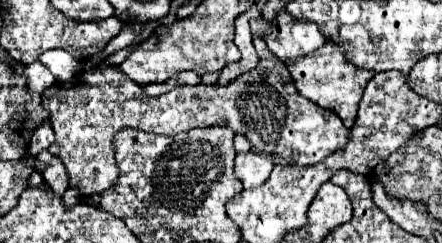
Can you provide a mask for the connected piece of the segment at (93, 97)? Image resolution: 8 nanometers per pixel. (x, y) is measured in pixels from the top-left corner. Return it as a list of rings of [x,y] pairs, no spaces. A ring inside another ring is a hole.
[[[254,37],[254,47],[260,57],[258,67],[240,75],[226,87],[178,85],[166,95],[146,97],[142,87],[128,78],[116,85],[116,72],[123,72],[117,66],[81,71],[64,85],[48,87],[42,93],[42,105],[52,113],[50,125],[56,133],[56,141],[48,151],[60,157],[66,165],[70,187],[76,187],[82,195],[90,197],[92,193],[102,193],[114,185],[118,175],[114,135],[124,127],[158,135],[176,135],[194,127],[226,125],[234,133],[246,135],[256,151],[278,155],[286,163],[296,165],[316,165],[334,151],[340,151],[348,143],[350,131],[338,115],[300,97],[286,65],[272,55],[264,39]],[[274,73],[280,73],[280,83],[266,83]]]

